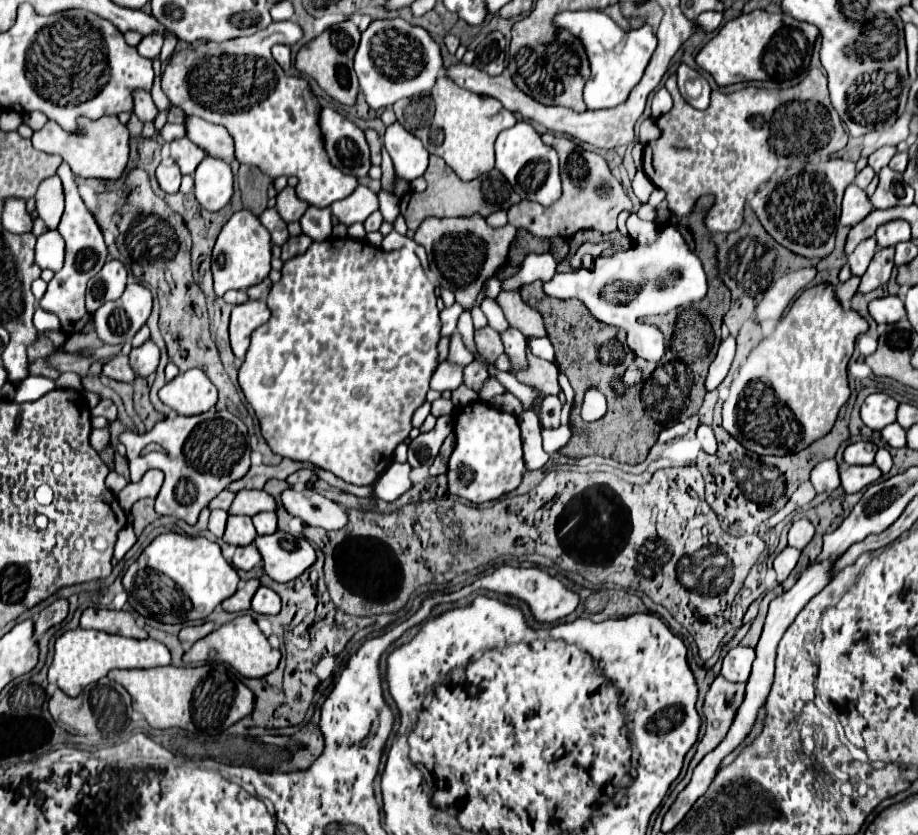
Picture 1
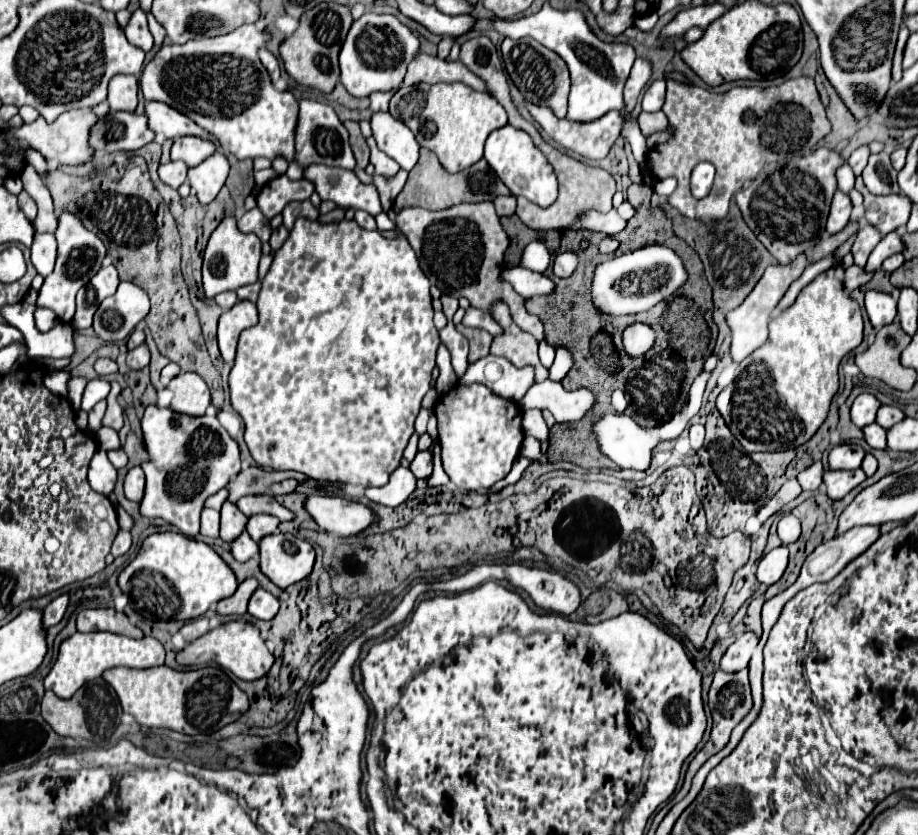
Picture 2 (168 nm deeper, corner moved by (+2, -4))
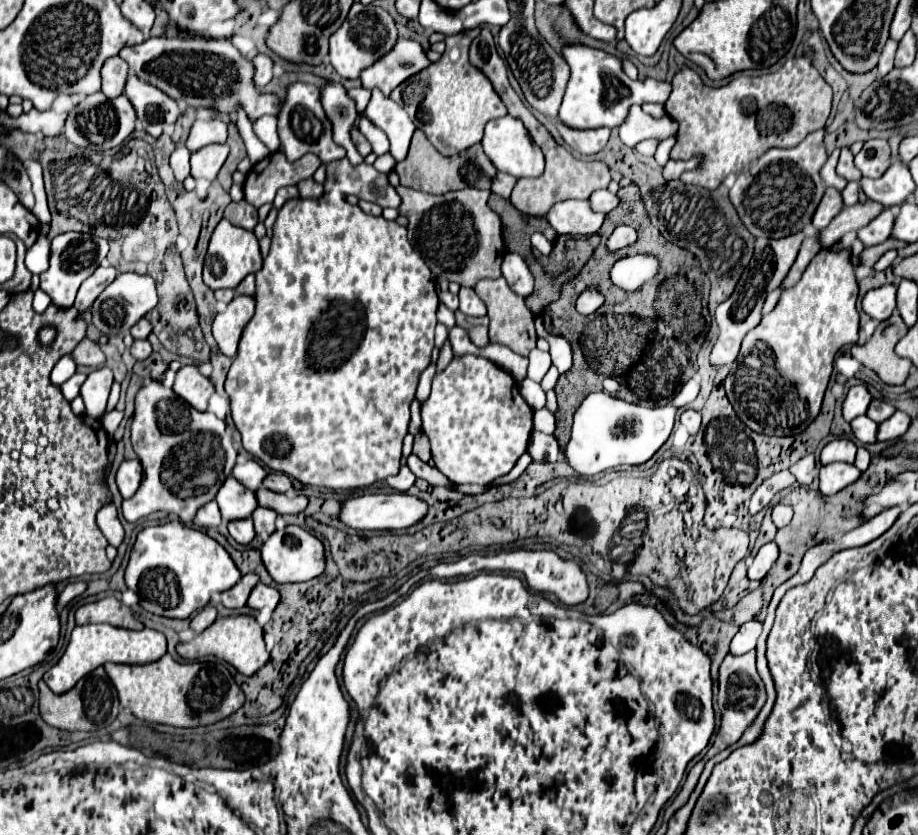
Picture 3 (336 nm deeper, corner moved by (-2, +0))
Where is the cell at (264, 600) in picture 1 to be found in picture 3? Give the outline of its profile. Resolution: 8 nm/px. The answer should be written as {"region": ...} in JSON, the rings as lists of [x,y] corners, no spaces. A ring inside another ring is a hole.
{"region":[[[258,584],[254,590],[252,590],[252,594],[250,594],[250,598],[248,598],[248,606],[252,608],[252,610],[262,610],[262,608],[276,608],[278,606],[278,602],[280,602],[280,594],[278,594],[278,590],[276,588],[272,588],[272,586],[266,586],[266,584]]]}

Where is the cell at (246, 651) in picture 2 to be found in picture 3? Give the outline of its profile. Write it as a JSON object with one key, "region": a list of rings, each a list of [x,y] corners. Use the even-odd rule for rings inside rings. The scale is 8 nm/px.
{"region":[[[254,616],[218,618],[202,634],[196,634],[196,638],[192,642],[178,644],[176,646],[176,652],[182,658],[188,658],[188,660],[196,660],[200,656],[216,656],[216,658],[222,658],[222,660],[230,662],[244,676],[256,674],[270,660],[270,652],[266,650],[266,644],[264,644],[264,638],[262,638],[262,626],[254,620]]]}

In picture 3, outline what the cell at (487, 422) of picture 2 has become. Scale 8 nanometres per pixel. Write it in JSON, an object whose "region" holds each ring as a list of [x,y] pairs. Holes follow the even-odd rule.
{"region":[[[464,356],[454,358],[444,372],[434,376],[430,398],[422,404],[422,430],[430,438],[434,466],[444,476],[456,484],[490,484],[508,474],[526,452],[532,432],[532,408],[520,396],[516,380],[506,370],[484,358]]]}

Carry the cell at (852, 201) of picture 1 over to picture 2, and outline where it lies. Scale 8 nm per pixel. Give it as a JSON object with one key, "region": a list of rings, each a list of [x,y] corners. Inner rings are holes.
{"region":[[[836,190],[834,198],[832,198],[832,206],[830,206],[830,214],[828,214],[828,222],[826,222],[826,232],[828,234],[836,234],[840,232],[848,220],[850,220],[850,212],[852,212],[852,204],[848,194]]]}

